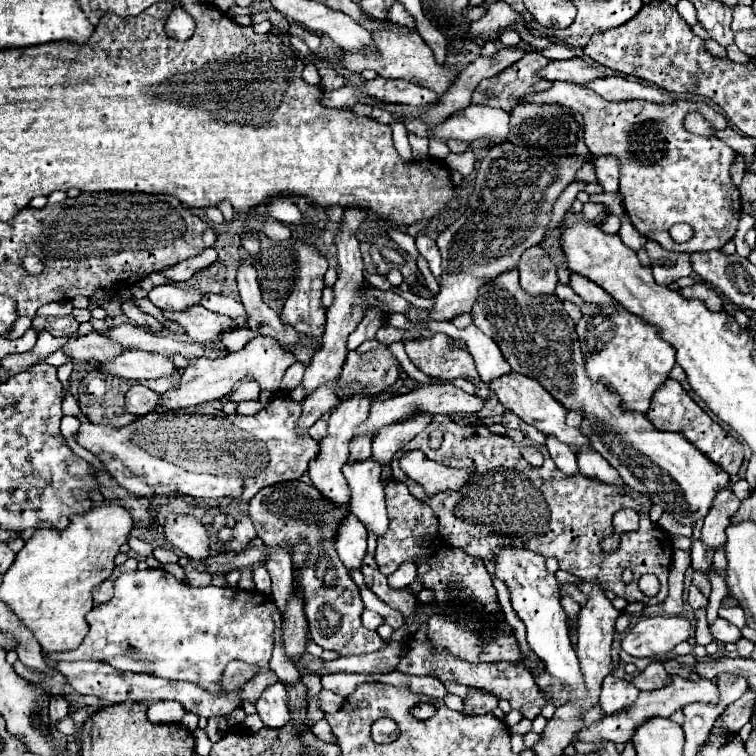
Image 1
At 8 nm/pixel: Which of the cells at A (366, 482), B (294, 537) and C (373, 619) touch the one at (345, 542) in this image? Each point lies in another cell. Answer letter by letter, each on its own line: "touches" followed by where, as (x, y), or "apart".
A: touches (359, 521)
B: touches (335, 547)
C: apart

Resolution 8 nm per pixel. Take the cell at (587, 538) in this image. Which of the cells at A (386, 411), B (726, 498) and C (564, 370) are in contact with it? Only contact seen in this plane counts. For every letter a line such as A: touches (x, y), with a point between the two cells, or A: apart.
A: touches (442, 413)
B: apart
C: touches (641, 494)

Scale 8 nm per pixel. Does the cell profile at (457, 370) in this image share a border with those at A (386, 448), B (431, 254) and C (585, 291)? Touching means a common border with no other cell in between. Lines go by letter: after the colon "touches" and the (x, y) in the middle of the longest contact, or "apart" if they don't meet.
A: apart
B: apart
C: apart

